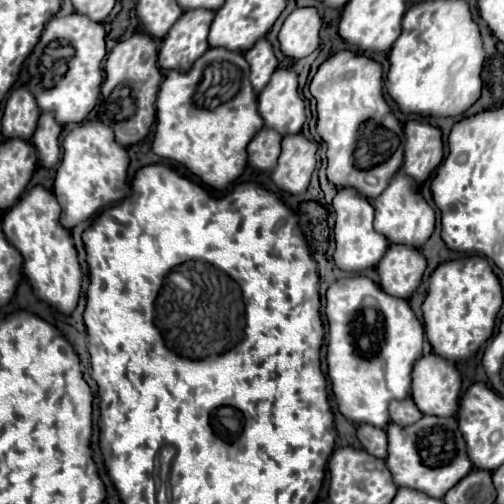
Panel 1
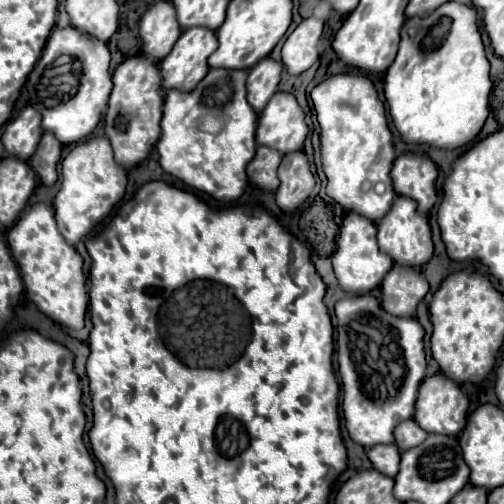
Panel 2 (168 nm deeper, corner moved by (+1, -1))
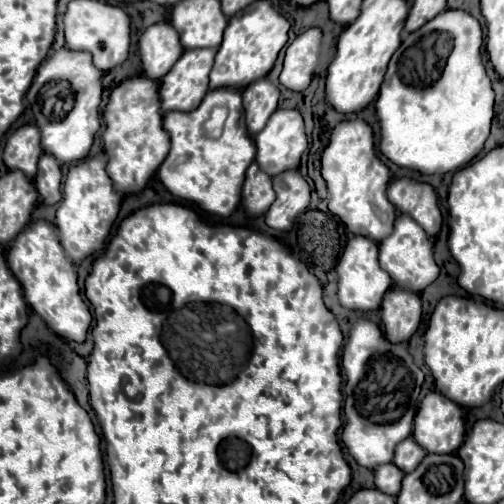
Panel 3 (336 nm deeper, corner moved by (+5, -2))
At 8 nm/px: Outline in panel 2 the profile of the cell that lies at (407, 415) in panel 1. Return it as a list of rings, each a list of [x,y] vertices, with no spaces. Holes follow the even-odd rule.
[[[407,419],[405,423],[397,425],[395,443],[397,443],[399,451],[409,451],[409,449],[421,445],[425,439],[427,439],[427,433],[413,419]]]

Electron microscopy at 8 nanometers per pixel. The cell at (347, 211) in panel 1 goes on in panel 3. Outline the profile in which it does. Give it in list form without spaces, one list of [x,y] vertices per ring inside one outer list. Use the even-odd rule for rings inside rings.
[[[351,236],[347,240],[345,250],[335,266],[335,272],[339,276],[339,288],[337,288],[339,302],[349,310],[367,312],[367,310],[379,308],[383,294],[391,288],[389,276],[385,276],[385,270],[379,266],[379,260],[377,260],[377,244],[367,236]]]

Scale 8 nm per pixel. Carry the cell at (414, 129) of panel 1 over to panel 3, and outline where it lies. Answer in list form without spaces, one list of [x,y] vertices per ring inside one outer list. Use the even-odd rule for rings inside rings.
[[[397,178],[387,188],[389,202],[411,216],[433,238],[441,230],[441,212],[437,206],[437,194],[431,184],[413,178]]]

